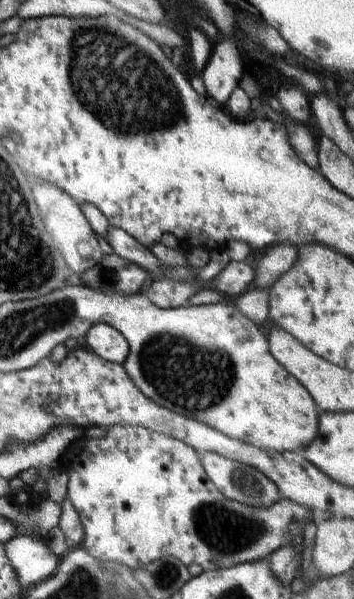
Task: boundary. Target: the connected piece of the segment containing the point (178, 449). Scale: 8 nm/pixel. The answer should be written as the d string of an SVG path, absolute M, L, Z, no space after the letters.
M113 425L106 429L104 437L100 439L90 439L84 435L84 439L81 437L79 441L75 441L69 451L60 459L60 467L67 475L69 475L68 492L67 497L71 501L71 505L75 507L77 515L81 520L83 526L84 537L81 542L81 547L94 557L96 560L103 561L103 563L121 563L127 565L131 570L139 569L147 563L153 563L161 557L174 557L179 559L183 565L190 565L195 563L201 566L204 571L211 571L216 569L227 569L228 567L235 567L244 563L257 563L257 561L263 561L267 559L271 553L279 551L281 547L289 545L291 543L289 526L293 523L297 523L301 531L304 531L305 526L310 517L311 510L305 505L299 505L291 499L287 499L281 495L277 503L273 503L271 507L249 507L243 505L237 501L233 501L225 497L215 484L207 477L203 465L201 465L200 453L195 449L177 441L173 436L163 435L163 433L157 433L145 427L136 425Z

